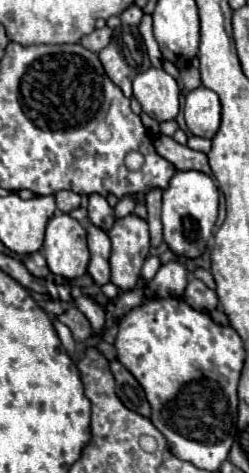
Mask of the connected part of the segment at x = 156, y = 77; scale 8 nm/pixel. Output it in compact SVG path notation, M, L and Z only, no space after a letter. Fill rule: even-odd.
M150 68L134 78L134 98L150 118L166 122L178 114L180 88L162 68Z

